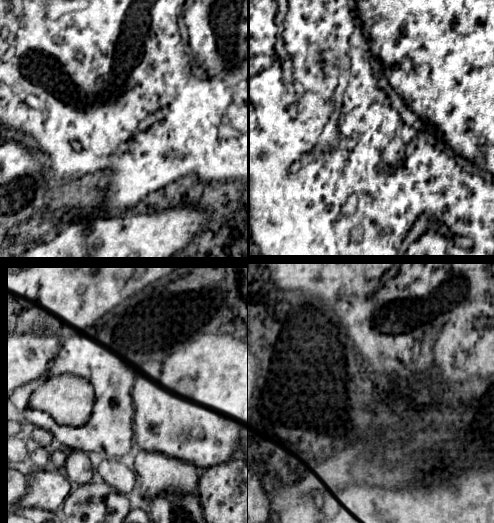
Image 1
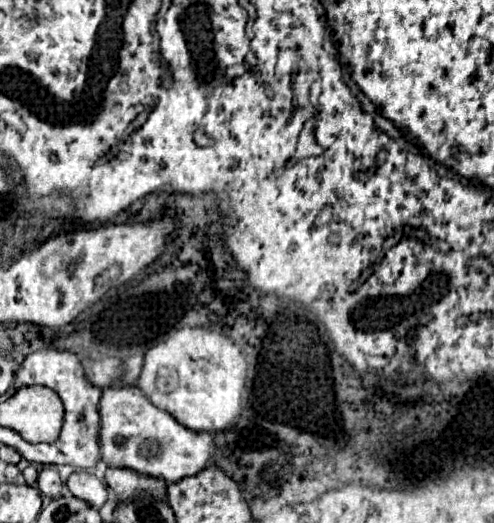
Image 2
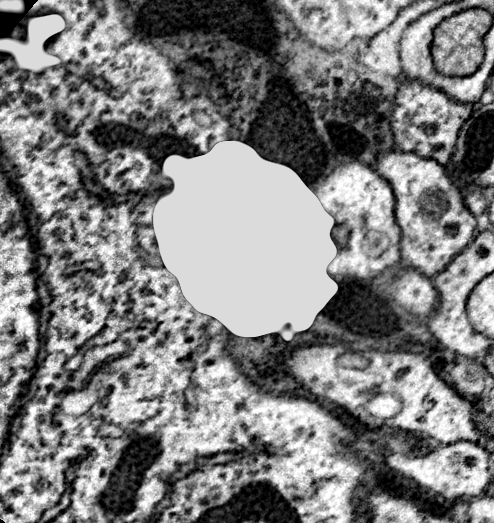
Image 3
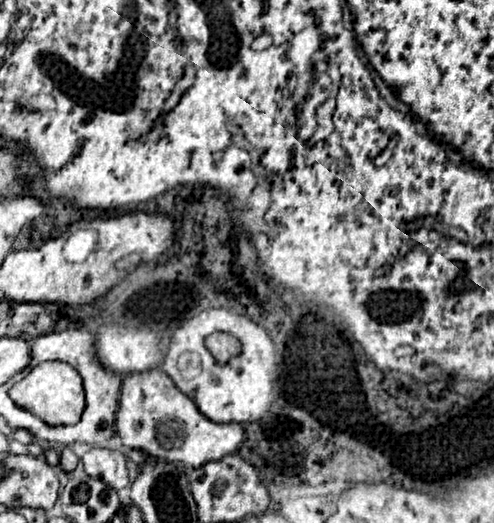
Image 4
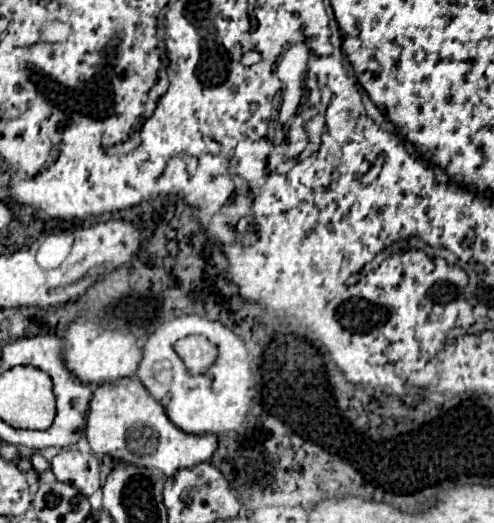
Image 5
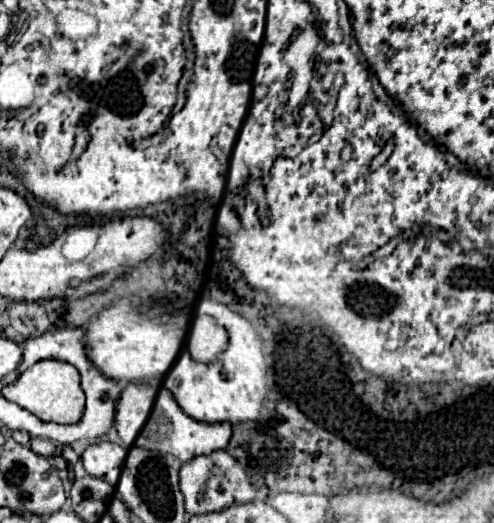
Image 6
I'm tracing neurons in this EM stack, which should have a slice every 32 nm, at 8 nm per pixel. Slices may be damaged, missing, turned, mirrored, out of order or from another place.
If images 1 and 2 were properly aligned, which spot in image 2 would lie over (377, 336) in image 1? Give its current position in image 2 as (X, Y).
(360, 332)

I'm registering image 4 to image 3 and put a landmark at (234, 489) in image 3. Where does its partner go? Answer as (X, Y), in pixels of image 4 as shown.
(141, 84)

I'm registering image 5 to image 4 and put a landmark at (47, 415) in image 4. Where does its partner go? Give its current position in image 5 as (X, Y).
(19, 420)

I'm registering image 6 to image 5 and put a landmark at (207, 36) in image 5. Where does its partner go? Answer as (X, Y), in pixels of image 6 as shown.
(235, 29)

